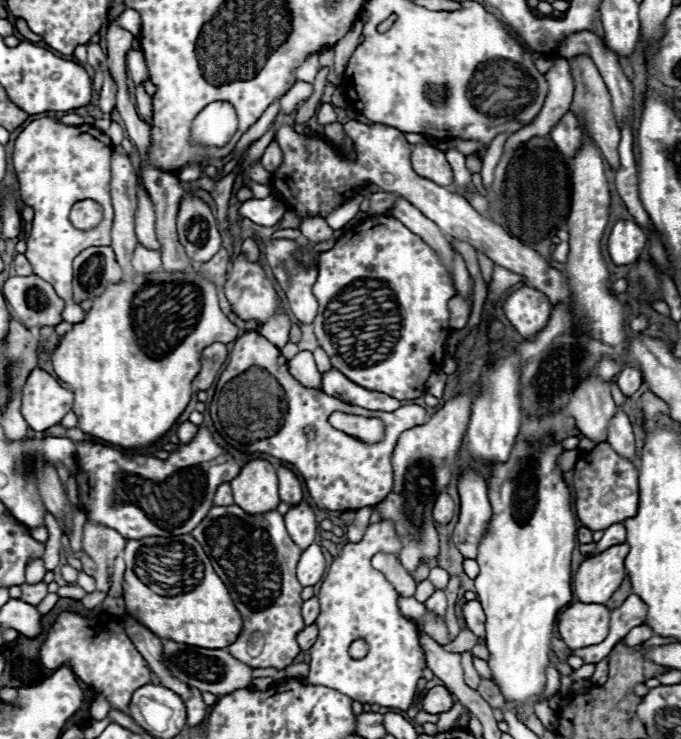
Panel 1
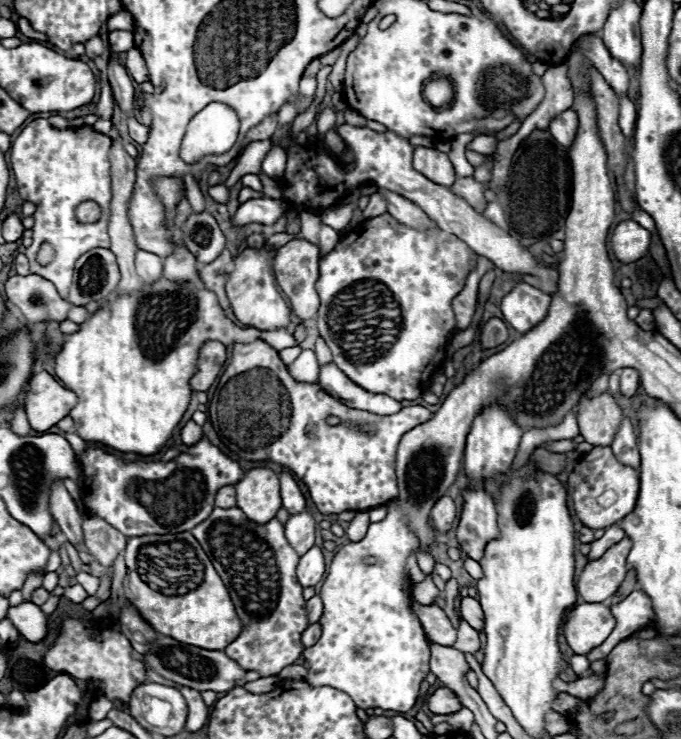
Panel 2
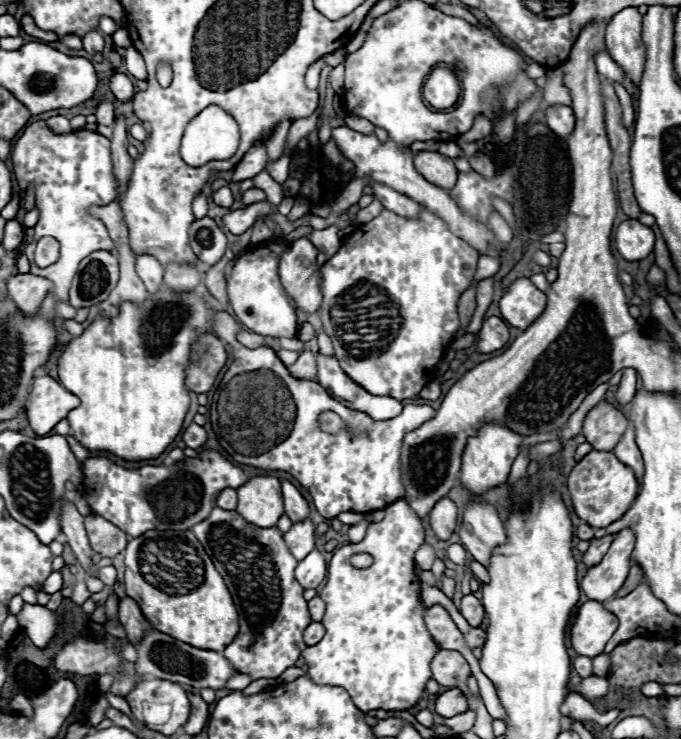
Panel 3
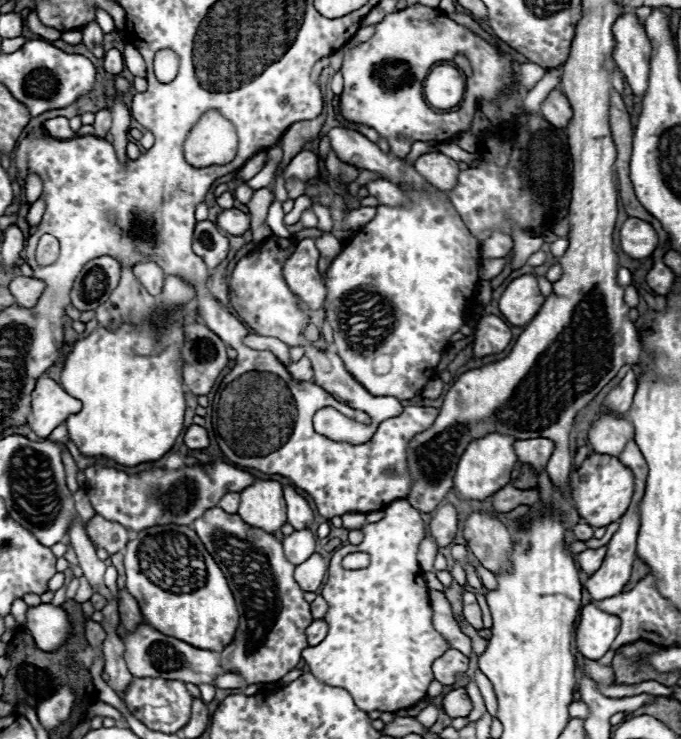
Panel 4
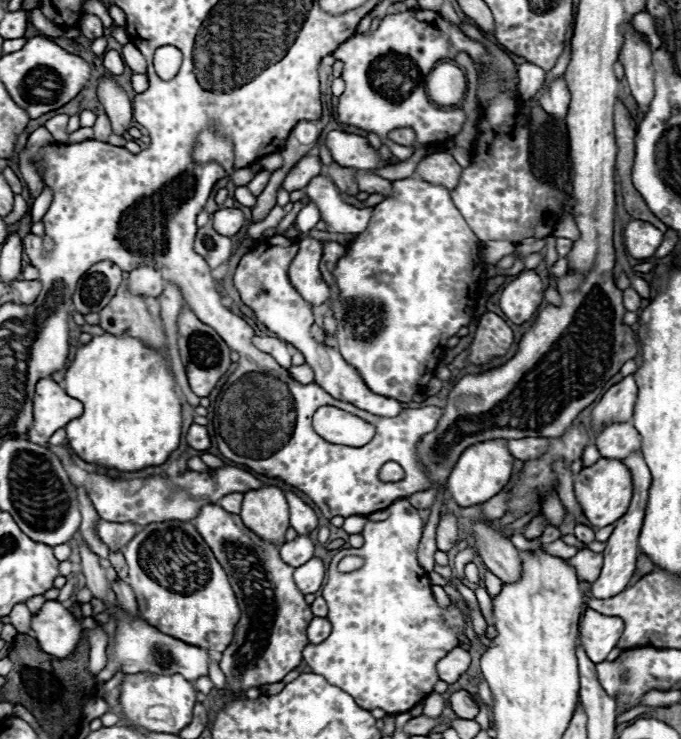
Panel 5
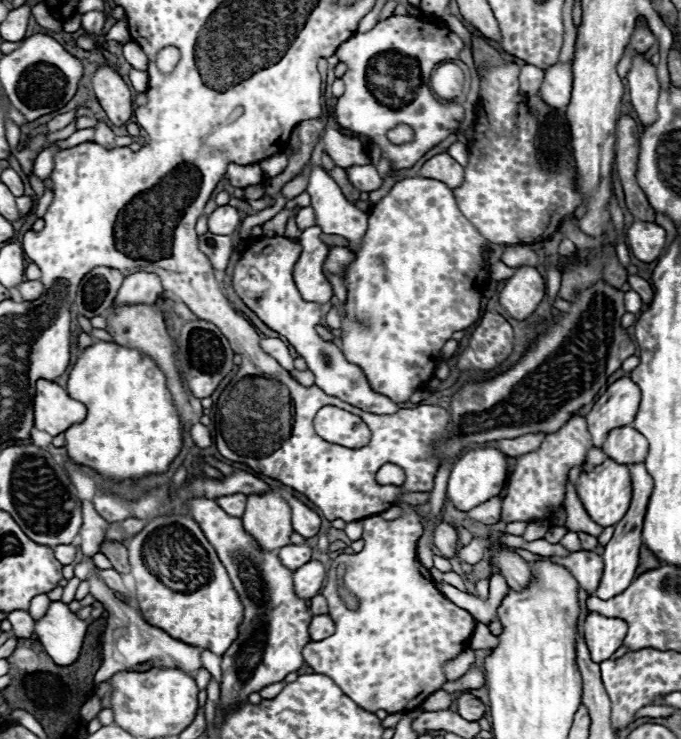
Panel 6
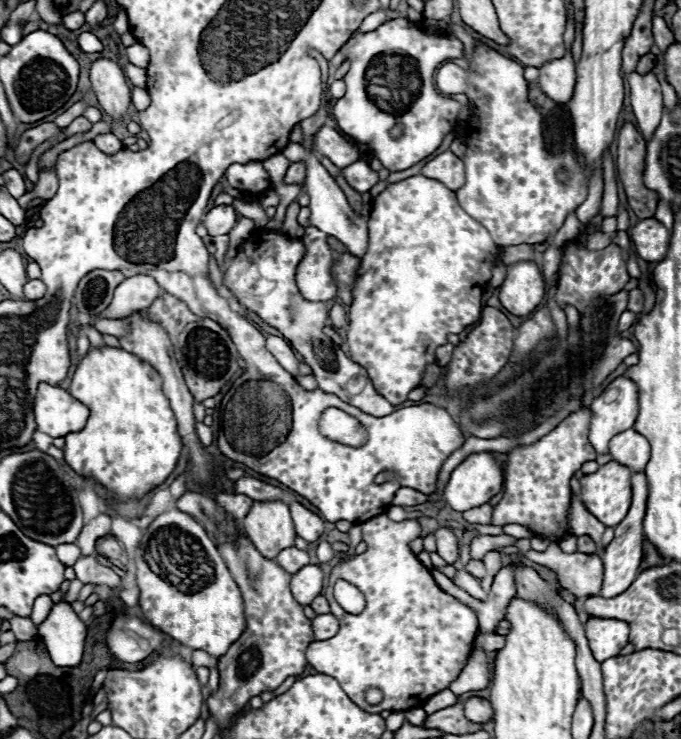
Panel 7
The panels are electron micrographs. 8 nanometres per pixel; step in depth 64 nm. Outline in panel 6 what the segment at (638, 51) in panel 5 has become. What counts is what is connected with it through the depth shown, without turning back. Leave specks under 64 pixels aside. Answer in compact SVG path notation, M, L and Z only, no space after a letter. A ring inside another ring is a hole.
M636 56L632 68L628 72L628 90L632 106L642 122L642 126L650 126L656 122L656 104L660 96L660 84L656 78L656 68L644 60L644 56Z

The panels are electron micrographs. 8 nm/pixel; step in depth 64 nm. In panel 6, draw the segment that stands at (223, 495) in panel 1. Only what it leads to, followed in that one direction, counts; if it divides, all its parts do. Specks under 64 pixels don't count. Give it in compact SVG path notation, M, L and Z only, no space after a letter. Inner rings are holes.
M232 494L232 496L220 496L220 498L216 498L216 502L226 514L230 514L234 518L242 518L242 514L246 510L246 498L248 498L246 494Z

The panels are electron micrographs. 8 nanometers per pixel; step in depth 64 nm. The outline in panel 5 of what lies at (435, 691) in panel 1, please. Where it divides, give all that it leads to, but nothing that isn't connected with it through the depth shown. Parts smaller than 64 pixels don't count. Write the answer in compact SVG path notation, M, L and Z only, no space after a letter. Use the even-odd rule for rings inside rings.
M460 690L460 692L454 692L450 696L450 706L454 710L454 714L458 718L464 718L464 720L474 720L476 714L480 712L478 704L472 700L472 696L466 692L466 690Z

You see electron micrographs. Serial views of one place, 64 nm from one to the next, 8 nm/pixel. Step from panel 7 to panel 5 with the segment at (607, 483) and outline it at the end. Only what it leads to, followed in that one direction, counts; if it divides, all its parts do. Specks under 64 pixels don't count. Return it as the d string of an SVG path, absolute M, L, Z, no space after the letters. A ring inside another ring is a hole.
M600 458L594 466L582 468L582 472L574 476L574 492L592 526L604 528L614 524L616 520L620 520L620 516L626 514L632 500L632 476L620 460Z

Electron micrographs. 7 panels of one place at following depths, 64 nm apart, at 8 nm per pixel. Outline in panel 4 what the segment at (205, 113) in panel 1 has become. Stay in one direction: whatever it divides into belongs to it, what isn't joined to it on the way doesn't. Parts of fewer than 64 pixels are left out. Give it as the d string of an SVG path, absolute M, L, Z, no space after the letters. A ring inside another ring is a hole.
M216 110L206 112L200 122L190 130L184 144L188 164L196 168L212 164L228 164L236 156L236 132L228 120Z

